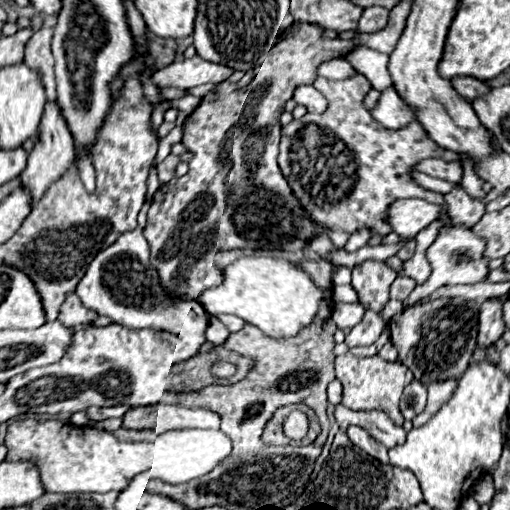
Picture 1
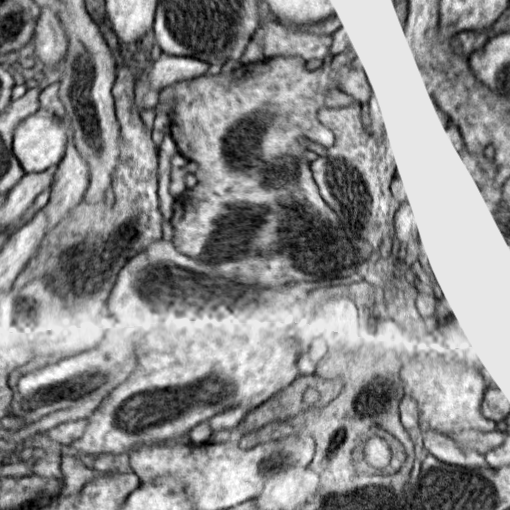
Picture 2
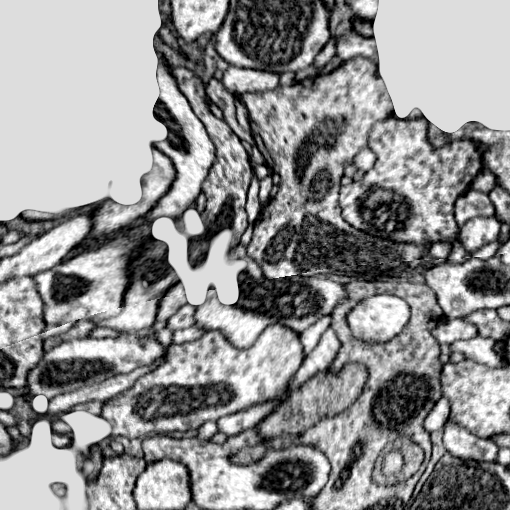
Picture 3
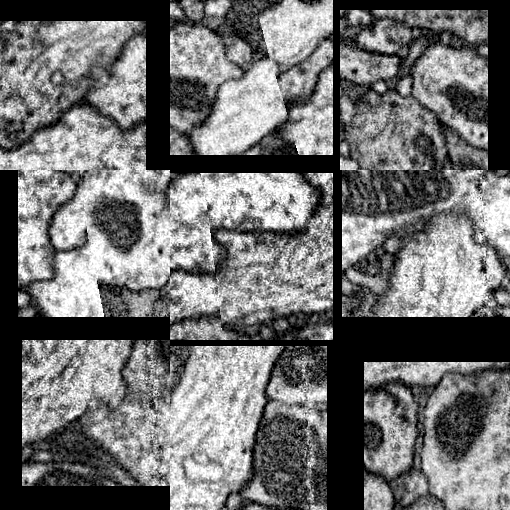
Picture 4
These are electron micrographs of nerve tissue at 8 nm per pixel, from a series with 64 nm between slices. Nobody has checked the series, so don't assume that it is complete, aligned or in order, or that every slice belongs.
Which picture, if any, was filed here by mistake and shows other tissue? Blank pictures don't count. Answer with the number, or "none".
4

